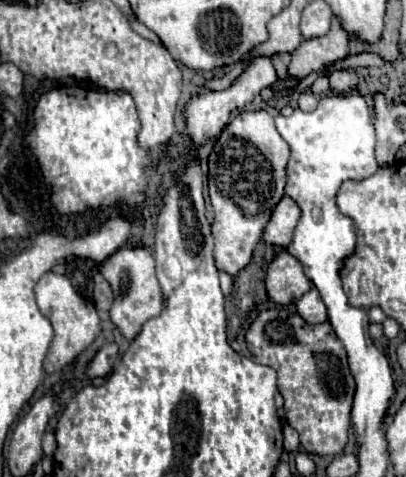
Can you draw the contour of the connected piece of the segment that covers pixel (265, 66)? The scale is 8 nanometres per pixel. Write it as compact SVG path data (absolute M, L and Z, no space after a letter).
M254 56L246 62L242 74L226 88L220 92L204 92L200 96L194 96L186 108L186 132L192 138L192 142L196 146L202 146L208 140L214 140L220 136L220 132L224 130L224 126L230 120L230 112L244 108L246 104L254 102L254 98L260 94L262 88L272 86L278 80L276 76L276 68L272 64L272 58L268 56Z

